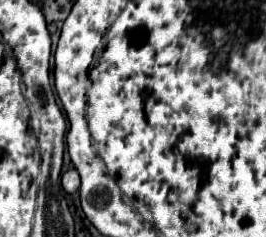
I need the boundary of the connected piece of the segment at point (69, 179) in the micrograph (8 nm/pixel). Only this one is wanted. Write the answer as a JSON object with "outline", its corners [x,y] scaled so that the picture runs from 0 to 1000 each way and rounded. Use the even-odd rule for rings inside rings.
{"outline":[[[252,717],[237,743],[229,743],[229,776],[237,776],[237,802],[274,819],[297,802],[297,776],[305,776],[305,751],[297,751],[297,726],[289,717]]]}

